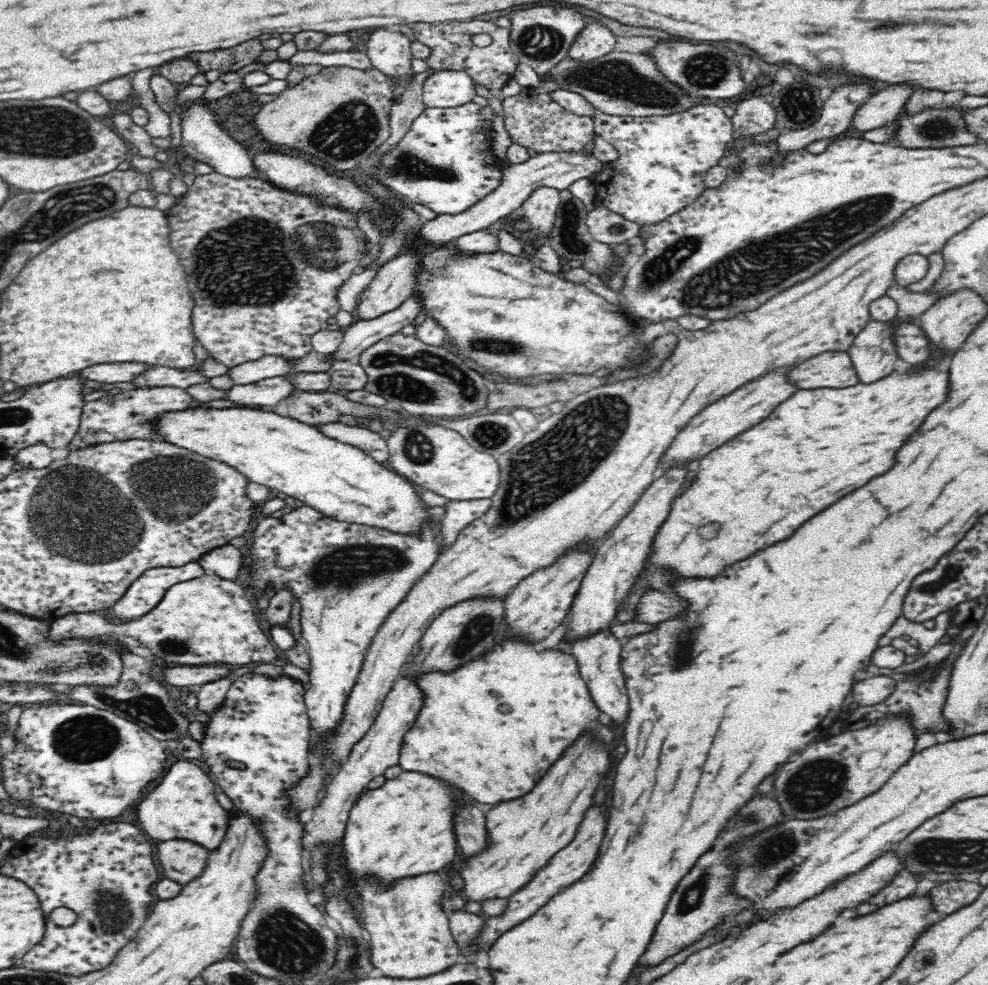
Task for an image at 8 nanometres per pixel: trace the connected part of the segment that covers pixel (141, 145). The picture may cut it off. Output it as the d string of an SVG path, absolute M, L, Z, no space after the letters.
M115 114L111 116L111 119L111 123L118 130L118 134L129 146L136 146L140 156L154 157L159 149L151 143L153 137L143 126L136 124L129 114Z

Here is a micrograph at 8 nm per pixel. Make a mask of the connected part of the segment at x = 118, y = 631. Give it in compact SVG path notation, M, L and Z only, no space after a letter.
M205 574L204 576L193 578L190 580L190 582L180 582L180 584L172 586L168 592L165 592L162 602L160 602L160 604L158 604L154 610L150 610L150 612L146 613L139 619L126 621L121 624L110 623L98 613L74 613L62 616L62 618L56 619L50 623L50 628L46 639L58 642L70 639L90 639L94 638L95 636L102 638L114 637L118 639L122 638L123 636L130 636L130 638L135 638L137 640L138 645L150 648L150 650L152 650L152 654L154 654L156 658L160 658L160 660L166 660L166 662L176 662L176 664L212 664L212 662L224 662L224 664L236 664L236 666L242 666L242 664L250 664L250 662L256 662L260 664L270 663L274 662L274 660L281 659L285 660L286 664L286 658L278 656L276 653L276 647L272 646L272 642L268 640L268 636L266 636L266 634L264 634L262 631L262 628L258 626L258 622L256 622L256 616L254 616L254 610L252 609L252 604L250 604L248 594L246 593L246 588L240 585L238 582L235 583L234 581L227 581L226 579L222 579L215 574Z

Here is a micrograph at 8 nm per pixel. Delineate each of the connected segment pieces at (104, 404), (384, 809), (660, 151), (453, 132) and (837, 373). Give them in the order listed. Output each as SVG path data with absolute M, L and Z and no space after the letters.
M177 386L138 388L138 390L128 390L124 394L106 395L100 399L88 401L83 408L80 428L74 435L68 449L86 448L86 446L94 446L102 444L102 442L128 438L154 438L158 440L150 422L156 416L160 416L162 412L188 409L191 407L190 404L195 404L194 398L186 392L186 389Z
M402 772L398 778L366 790L350 810L348 828L341 840L350 878L362 882L364 874L374 874L382 884L390 884L398 878L443 869L456 856L454 812L462 800L476 804L460 788L418 772Z
M698 103L684 112L666 116L612 116L598 112L592 119L595 134L600 134L618 153L616 160L602 162L602 168L594 176L590 176L597 207L604 206L640 227L658 224L692 204L708 189L705 185L706 171L718 165L719 160L736 147L732 138L735 130L731 118L724 113L722 107L714 103Z
M473 101L450 109L425 107L414 119L406 136L381 160L379 181L401 198L424 204L436 214L458 214L468 210L502 180L502 160L490 147L492 120L492 109Z
M830 351L804 359L784 373L790 385L800 389L842 388L856 384L856 374L850 366L850 355L846 351Z

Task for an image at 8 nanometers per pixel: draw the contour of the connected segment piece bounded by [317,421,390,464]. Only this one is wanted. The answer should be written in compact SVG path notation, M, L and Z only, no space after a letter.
M338 421L318 424L317 428L327 437L362 449L379 463L384 464L390 456L387 440L378 435L378 427L346 425Z

